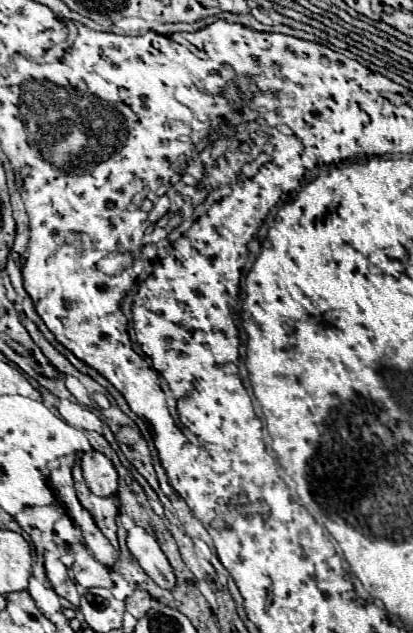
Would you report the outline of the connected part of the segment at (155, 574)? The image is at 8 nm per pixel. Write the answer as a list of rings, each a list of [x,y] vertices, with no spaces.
[[[133,526],[127,530],[127,548],[133,554],[133,558],[139,562],[139,566],[161,586],[161,588],[173,588],[175,586],[175,574],[161,552],[157,540],[153,534],[143,530],[141,526]]]

